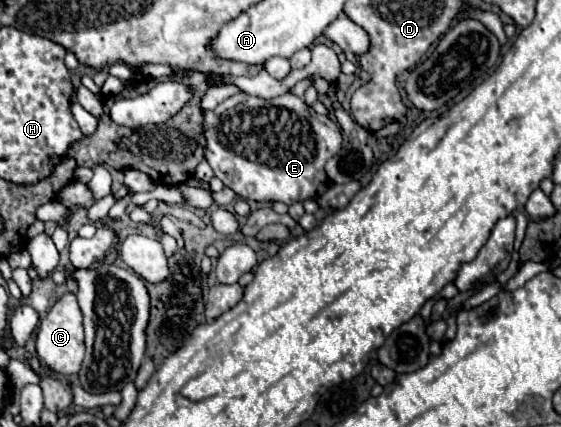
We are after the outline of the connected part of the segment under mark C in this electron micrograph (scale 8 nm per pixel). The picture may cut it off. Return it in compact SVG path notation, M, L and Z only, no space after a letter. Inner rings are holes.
M72 293L62 295L60 301L56 301L56 305L40 321L36 351L38 351L38 359L60 375L76 375L80 371L84 359L84 329L82 329L82 313Z

